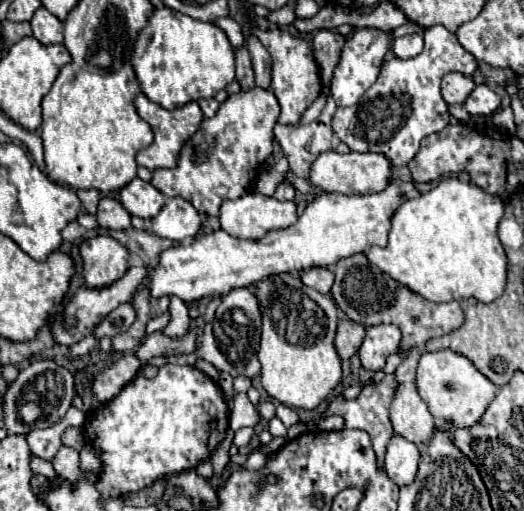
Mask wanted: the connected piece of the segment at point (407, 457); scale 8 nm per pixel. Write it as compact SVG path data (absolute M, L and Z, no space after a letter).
M393 434L385 452L387 476L397 486L411 484L417 474L417 462L419 462L419 448L413 442L401 438L399 434Z

